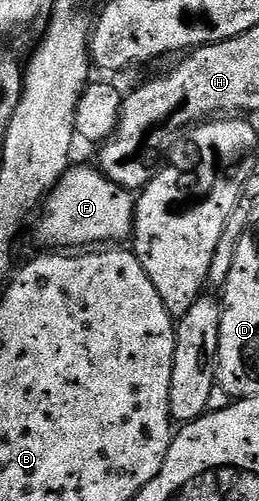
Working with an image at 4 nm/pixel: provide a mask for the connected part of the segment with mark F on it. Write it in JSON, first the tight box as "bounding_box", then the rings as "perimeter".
{"bounding_box":[36,165,136,248],"perimeter":[[[69,165],[42,203],[36,222],[36,242],[40,248],[96,248],[101,244],[120,244],[131,239],[132,225],[136,219],[136,198],[133,191],[111,182],[95,165]]]}

